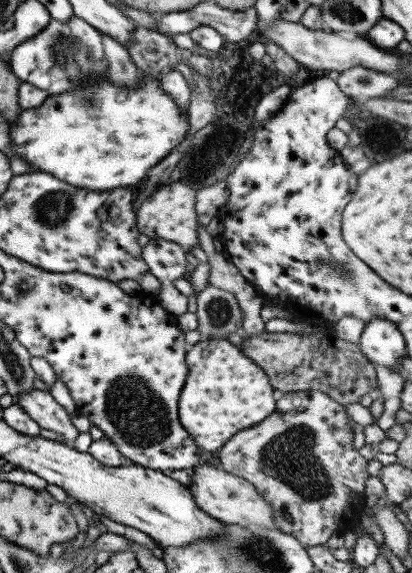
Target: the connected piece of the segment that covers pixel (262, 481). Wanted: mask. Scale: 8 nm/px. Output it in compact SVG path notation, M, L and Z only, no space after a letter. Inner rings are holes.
M307 390L307 391L294 391L287 392L275 402L275 409L258 425L250 427L250 431L238 431L236 435L232 435L220 449L218 449L218 457L222 465L222 469L226 473L241 477L248 483L254 486L254 489L266 502L272 506L272 516L274 516L274 525L276 529L292 535L301 545L302 548L314 547L326 543L332 534L338 533L344 535L353 530L359 523L359 515L356 515L354 507L358 503L360 496L363 496L364 485L366 485L366 478L369 473L366 471L367 460L360 456L356 449L352 448L352 428L348 424L349 417L346 415L344 407L340 406L336 401L330 399L328 395L320 391ZM282 515L288 515L290 522L284 523Z

